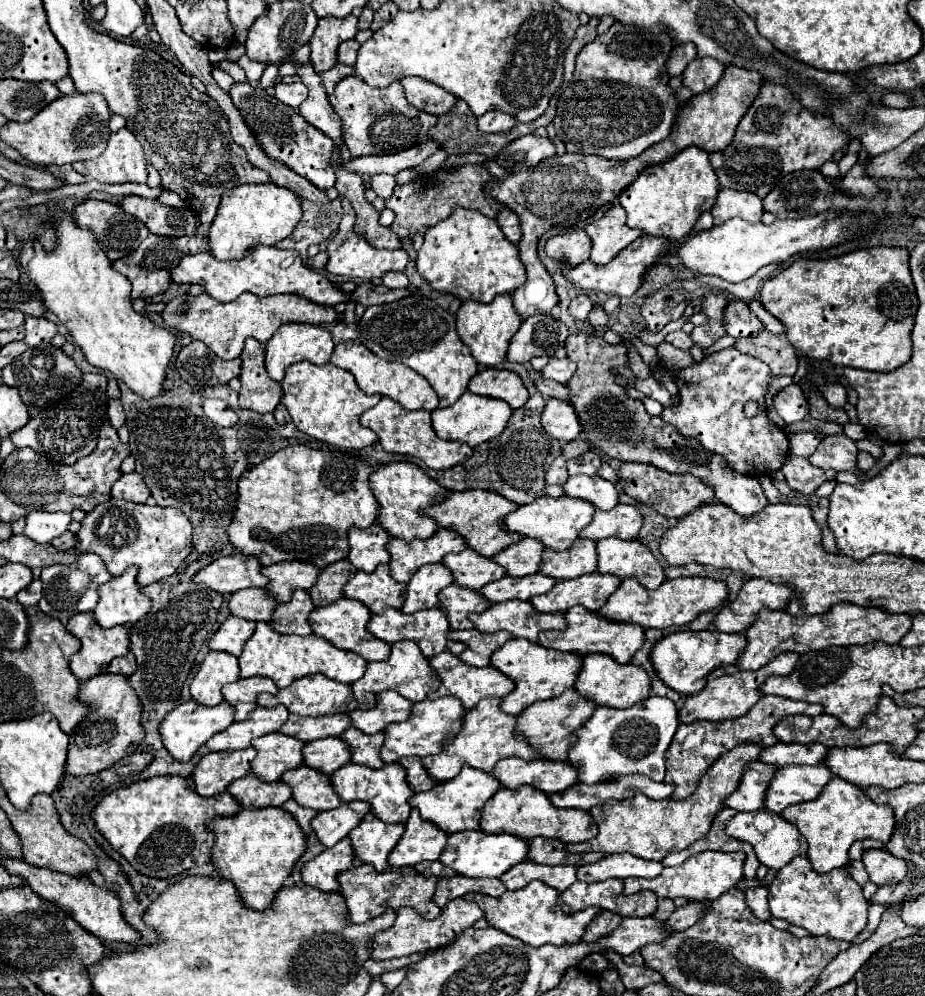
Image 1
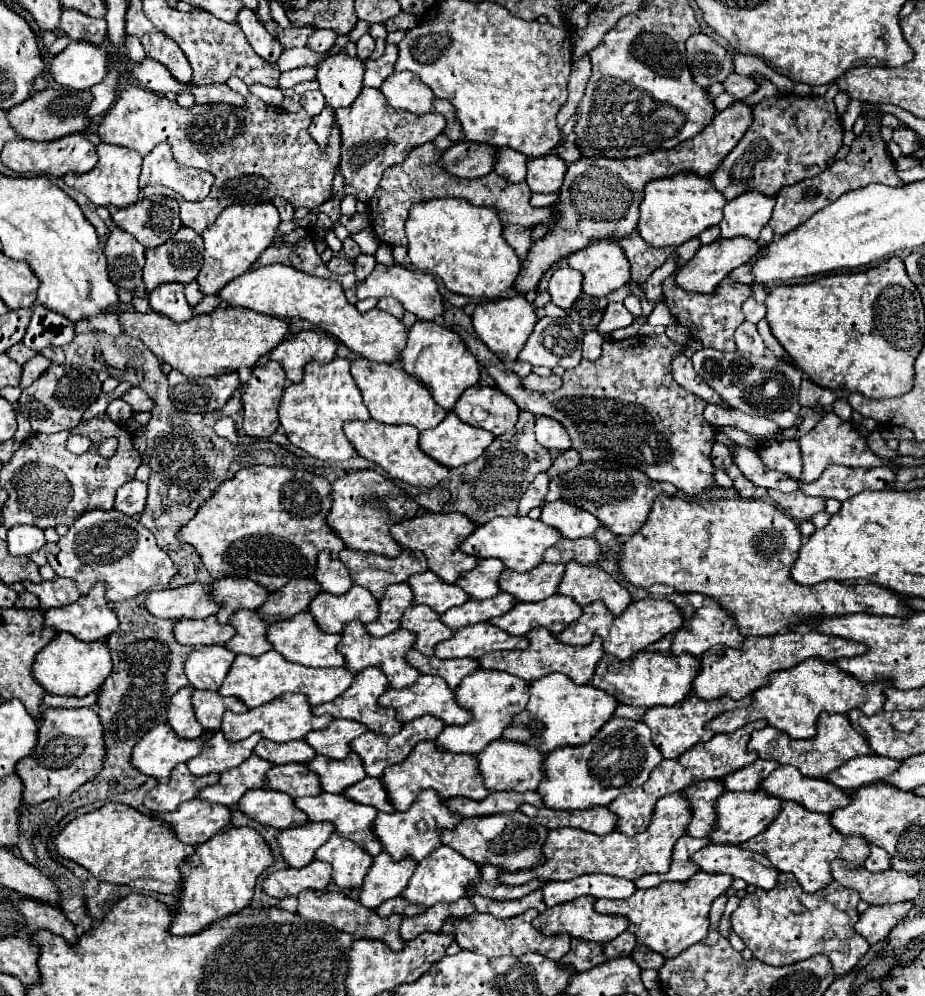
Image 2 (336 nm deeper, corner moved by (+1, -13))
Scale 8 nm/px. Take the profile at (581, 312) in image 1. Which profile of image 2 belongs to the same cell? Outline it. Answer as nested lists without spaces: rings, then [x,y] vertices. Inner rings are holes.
[[[608,303],[602,321],[598,323],[598,331],[600,333],[610,333],[622,327],[628,327],[634,321],[632,313],[622,305],[622,303]]]

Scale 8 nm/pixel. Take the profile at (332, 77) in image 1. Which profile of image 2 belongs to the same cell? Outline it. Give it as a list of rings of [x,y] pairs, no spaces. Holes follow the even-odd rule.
[[[386,45],[386,51],[384,51],[384,55],[380,59],[376,59],[376,61],[366,59],[364,61],[364,67],[366,67],[366,71],[364,71],[364,85],[380,89],[382,83],[386,81],[386,77],[394,73],[396,57],[398,57],[396,45]]]

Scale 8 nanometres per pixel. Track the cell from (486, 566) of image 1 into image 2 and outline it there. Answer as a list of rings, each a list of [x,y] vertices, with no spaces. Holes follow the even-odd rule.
[[[432,571],[410,577],[408,585],[414,591],[414,603],[428,605],[436,613],[446,613],[450,607],[462,605],[470,599],[470,595],[464,593],[464,589],[460,589],[456,583],[454,585],[444,583]]]

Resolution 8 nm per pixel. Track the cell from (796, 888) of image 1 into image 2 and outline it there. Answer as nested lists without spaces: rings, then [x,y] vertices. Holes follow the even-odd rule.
[[[780,873],[774,889],[768,889],[768,891],[766,889],[756,889],[754,893],[748,893],[740,901],[738,909],[732,913],[732,927],[740,935],[740,939],[746,943],[746,947],[752,949],[754,957],[764,961],[764,963],[780,967],[780,965],[790,965],[790,963],[796,963],[796,961],[802,961],[802,959],[808,959],[812,955],[822,953],[830,959],[834,973],[844,975],[850,969],[854,969],[854,965],[870,949],[868,941],[854,929],[854,925],[858,923],[858,917],[860,917],[858,911],[856,911],[858,901],[860,901],[860,895],[854,889],[848,889],[848,887],[836,883],[836,881],[832,881],[824,889],[810,895],[798,885],[798,881],[792,873]]]

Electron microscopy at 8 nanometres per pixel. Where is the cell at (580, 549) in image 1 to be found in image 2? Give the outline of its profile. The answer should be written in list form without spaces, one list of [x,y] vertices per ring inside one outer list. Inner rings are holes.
[[[542,563],[526,573],[506,569],[500,577],[500,589],[512,593],[518,601],[542,601],[558,591],[564,569],[564,565],[554,563]]]

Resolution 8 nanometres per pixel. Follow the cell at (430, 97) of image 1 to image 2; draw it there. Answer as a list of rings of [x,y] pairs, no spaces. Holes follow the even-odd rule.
[[[410,71],[390,75],[382,85],[382,93],[386,95],[388,103],[394,105],[394,109],[406,109],[416,115],[430,113],[434,109],[432,89],[422,85],[418,75]]]

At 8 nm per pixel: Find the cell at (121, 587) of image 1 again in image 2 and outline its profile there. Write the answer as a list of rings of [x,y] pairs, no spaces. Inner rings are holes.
[[[98,583],[88,595],[82,595],[78,601],[48,609],[44,613],[44,623],[58,633],[72,633],[80,641],[108,639],[114,629],[118,629],[118,617],[106,601],[106,585]]]

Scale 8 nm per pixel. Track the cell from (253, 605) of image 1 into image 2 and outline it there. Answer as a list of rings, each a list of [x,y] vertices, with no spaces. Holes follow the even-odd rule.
[[[216,615],[206,619],[182,619],[174,625],[174,637],[184,645],[224,645],[236,635],[232,625],[218,623]]]

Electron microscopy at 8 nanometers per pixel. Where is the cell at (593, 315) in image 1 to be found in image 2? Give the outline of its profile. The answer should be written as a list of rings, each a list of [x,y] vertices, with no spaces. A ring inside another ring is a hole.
[[[588,331],[584,335],[584,359],[596,361],[600,357],[600,349],[604,343],[604,335],[598,331]]]

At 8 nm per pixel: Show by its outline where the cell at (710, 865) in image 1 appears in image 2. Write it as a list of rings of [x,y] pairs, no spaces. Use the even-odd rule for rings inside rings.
[[[698,871],[684,883],[662,883],[654,889],[638,889],[632,897],[622,901],[598,899],[594,909],[606,915],[624,915],[630,921],[628,931],[632,931],[638,943],[650,947],[664,957],[676,957],[680,951],[702,941],[708,933],[708,911],[712,901],[726,893],[732,885],[730,875]]]

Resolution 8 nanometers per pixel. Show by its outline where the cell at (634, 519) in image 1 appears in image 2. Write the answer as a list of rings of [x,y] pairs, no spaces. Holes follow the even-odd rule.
[[[594,537],[562,539],[558,541],[558,545],[550,547],[544,553],[544,561],[562,563],[562,565],[566,565],[570,559],[582,565],[592,565],[592,563],[598,563],[600,557],[602,557],[602,545]]]

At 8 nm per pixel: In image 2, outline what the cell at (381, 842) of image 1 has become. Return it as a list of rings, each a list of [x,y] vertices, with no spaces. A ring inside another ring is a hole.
[[[332,833],[328,843],[316,851],[316,859],[332,863],[334,883],[338,887],[348,887],[348,889],[360,887],[364,883],[368,869],[374,863],[374,857],[366,853],[366,849],[362,849],[354,841],[340,837],[338,833]]]

